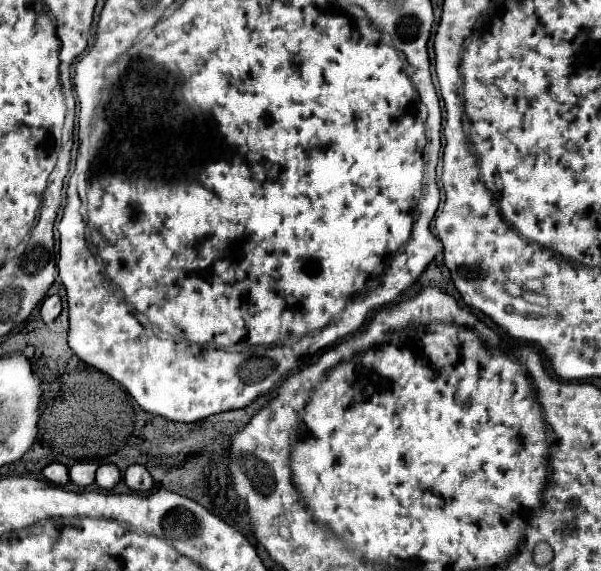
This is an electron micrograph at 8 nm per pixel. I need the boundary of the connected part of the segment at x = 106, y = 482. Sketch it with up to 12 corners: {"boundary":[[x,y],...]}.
{"boundary":[[115,465],[97,469],[97,483],[111,491],[119,483],[121,473]]}

